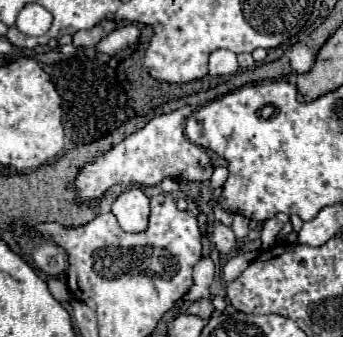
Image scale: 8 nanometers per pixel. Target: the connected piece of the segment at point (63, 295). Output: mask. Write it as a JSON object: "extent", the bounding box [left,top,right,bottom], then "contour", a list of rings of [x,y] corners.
{"extent":[48,279,70,301],"contour":[[[48,279],[48,289],[50,289],[50,293],[52,293],[58,301],[68,301],[68,299],[70,299],[70,293],[68,293],[66,283],[62,283],[60,279]]]}

